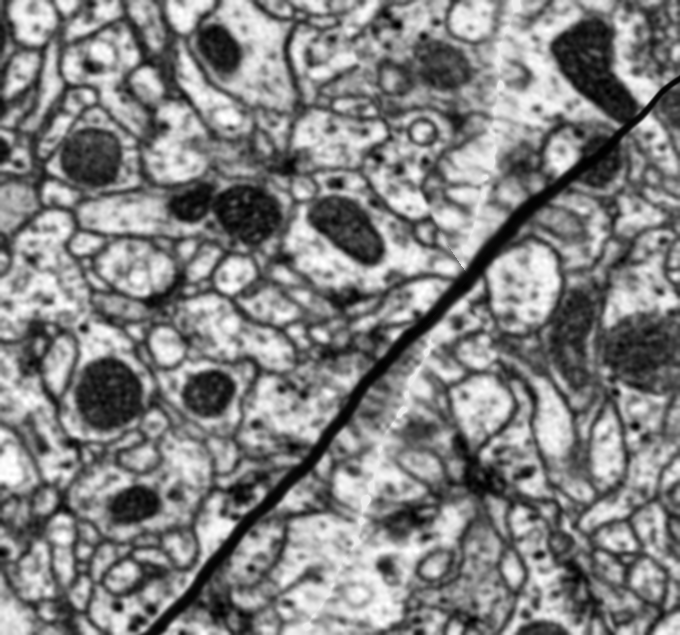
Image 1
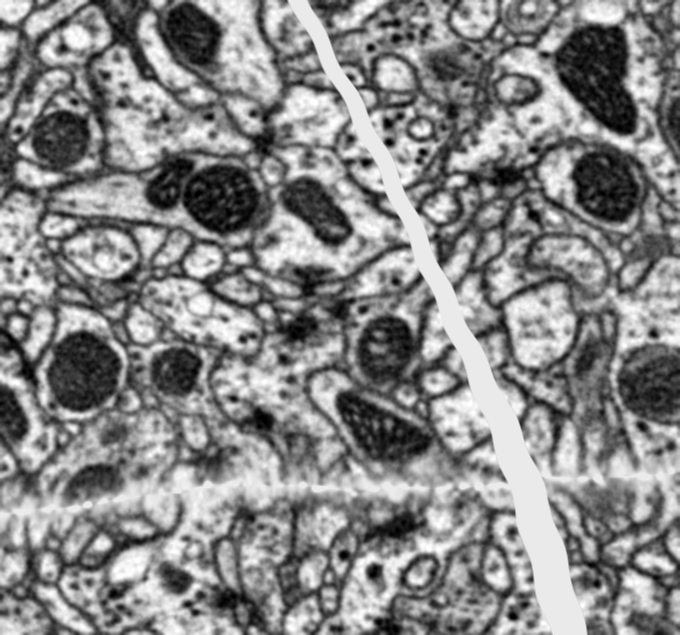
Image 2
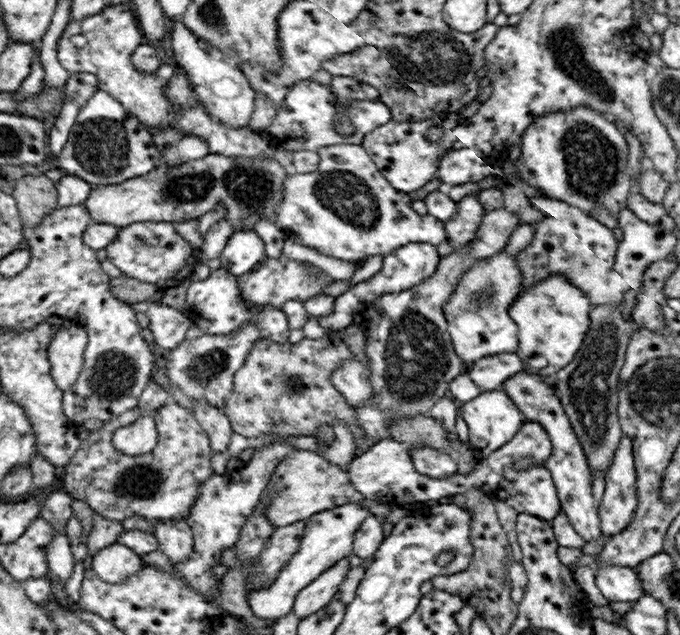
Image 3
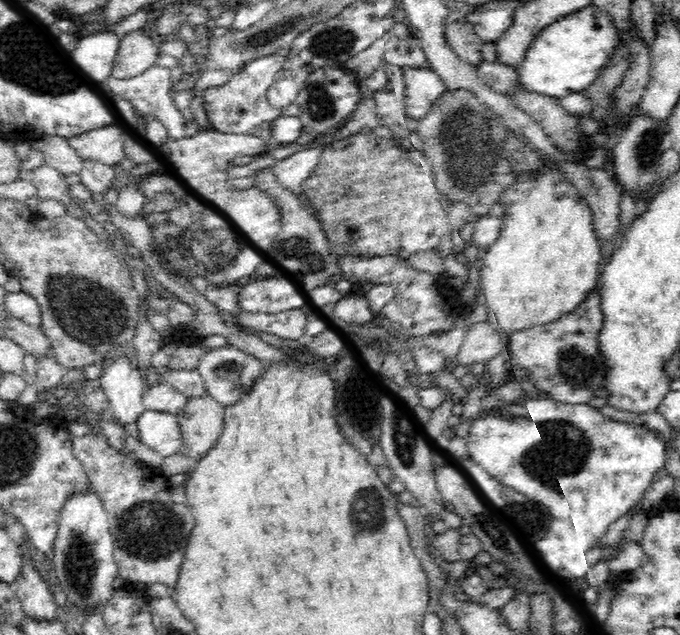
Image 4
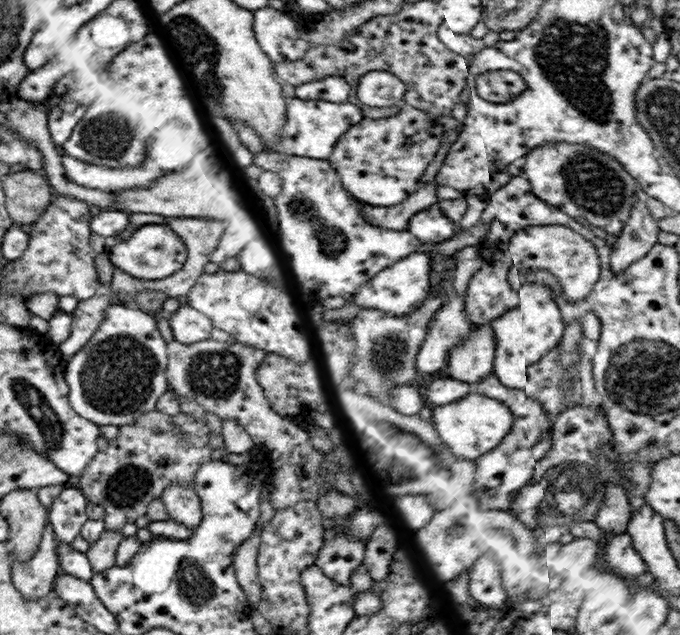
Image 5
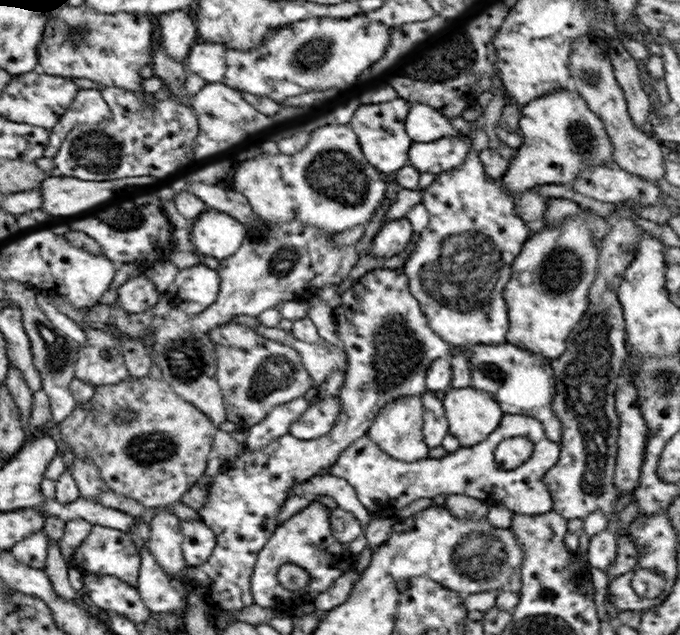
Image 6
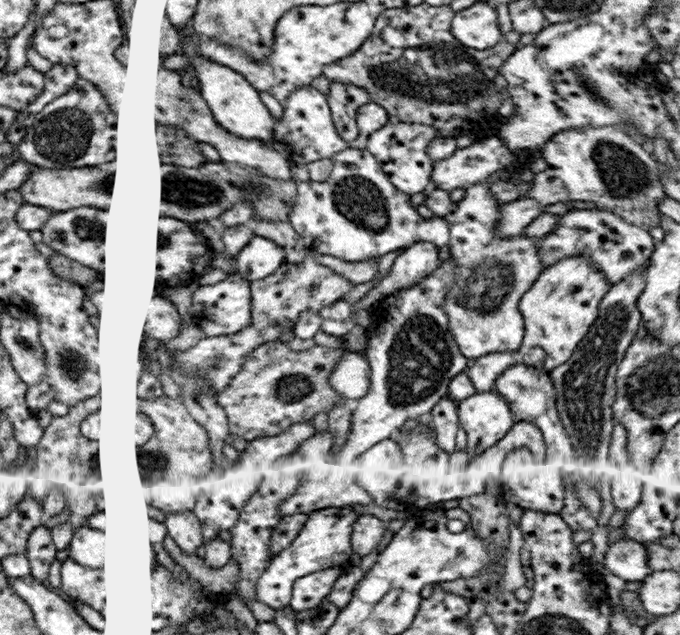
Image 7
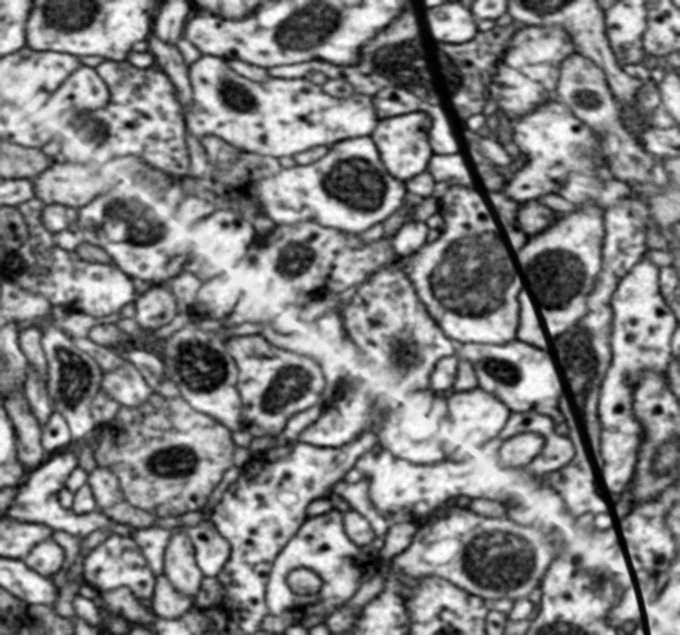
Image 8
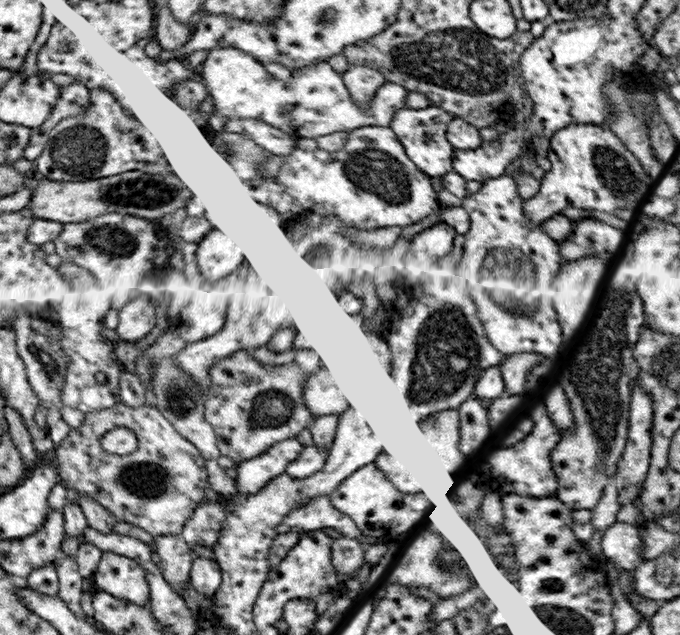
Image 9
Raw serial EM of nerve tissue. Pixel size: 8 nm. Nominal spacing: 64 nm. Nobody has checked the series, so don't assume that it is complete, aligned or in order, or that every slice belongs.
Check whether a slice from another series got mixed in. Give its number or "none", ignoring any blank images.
4

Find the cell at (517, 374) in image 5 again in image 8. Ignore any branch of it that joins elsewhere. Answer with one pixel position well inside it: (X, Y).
(543, 294)

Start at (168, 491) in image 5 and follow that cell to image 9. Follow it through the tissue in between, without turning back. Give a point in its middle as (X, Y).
(174, 554)

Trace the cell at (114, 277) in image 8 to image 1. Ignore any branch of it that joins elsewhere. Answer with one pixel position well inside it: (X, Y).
(111, 387)

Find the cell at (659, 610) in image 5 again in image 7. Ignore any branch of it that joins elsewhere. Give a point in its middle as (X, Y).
(662, 592)

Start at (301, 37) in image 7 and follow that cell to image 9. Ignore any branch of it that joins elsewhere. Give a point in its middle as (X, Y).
(322, 19)

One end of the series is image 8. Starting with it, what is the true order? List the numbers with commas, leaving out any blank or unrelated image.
8, 6, 9, 7, 3, 1, 2, 5

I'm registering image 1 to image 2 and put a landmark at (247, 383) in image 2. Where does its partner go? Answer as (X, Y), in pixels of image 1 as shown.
(282, 410)

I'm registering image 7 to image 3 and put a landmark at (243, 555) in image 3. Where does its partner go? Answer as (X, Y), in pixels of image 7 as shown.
(244, 541)

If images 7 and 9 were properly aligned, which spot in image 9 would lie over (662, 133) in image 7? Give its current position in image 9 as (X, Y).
(661, 140)

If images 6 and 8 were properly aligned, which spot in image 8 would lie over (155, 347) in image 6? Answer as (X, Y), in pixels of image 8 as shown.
(173, 363)

